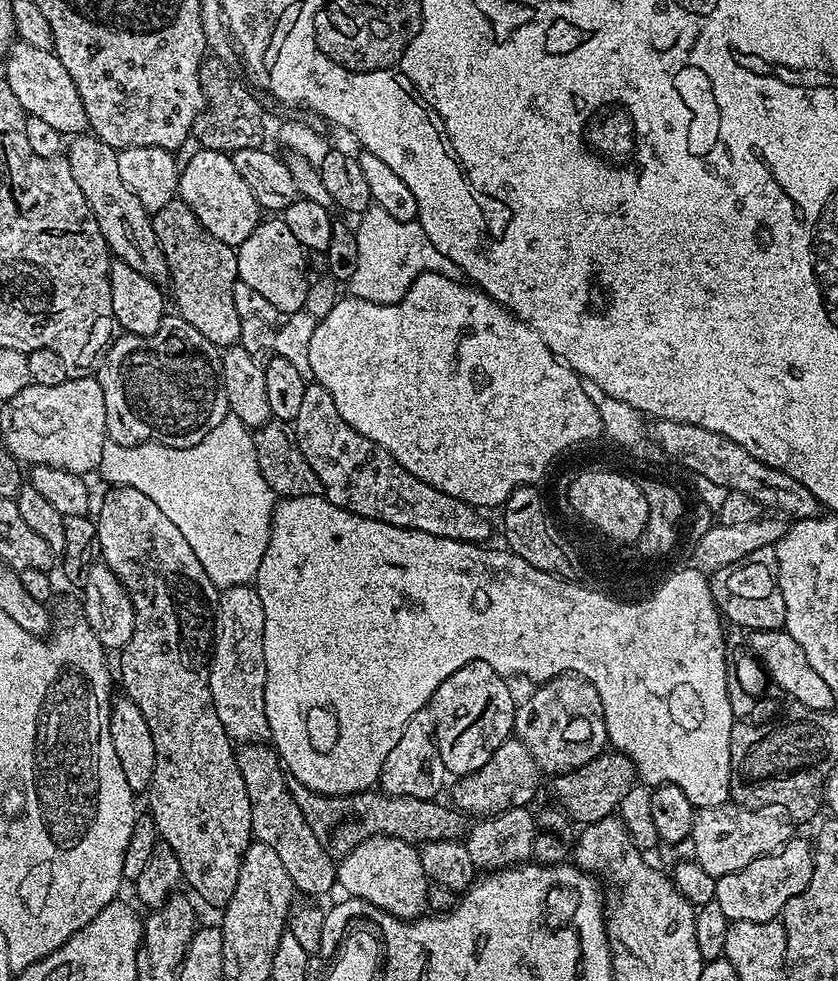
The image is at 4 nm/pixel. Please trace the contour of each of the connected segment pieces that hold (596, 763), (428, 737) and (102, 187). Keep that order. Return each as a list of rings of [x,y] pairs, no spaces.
[[[605,750],[596,756],[586,766],[582,766],[573,772],[567,772],[561,776],[551,777],[552,796],[557,805],[577,825],[593,824],[599,820],[605,820],[613,815],[616,807],[628,796],[628,791],[632,788],[632,783],[637,783],[636,768],[618,751]]]
[[[428,709],[418,710],[410,722],[406,722],[406,730],[402,730],[402,738],[398,738],[398,746],[386,754],[384,769],[378,781],[385,796],[409,796],[419,800],[436,800],[444,788],[446,773],[442,754],[436,745],[436,723],[434,714]]]
[[[76,134],[69,140],[72,141],[69,144],[67,141],[66,159],[70,172],[74,174],[74,182],[78,182],[78,190],[82,190],[86,202],[92,208],[109,253],[117,261],[134,266],[134,270],[138,270],[138,274],[144,278],[150,278],[150,282],[167,285],[168,267],[160,245],[156,243],[152,216],[142,206],[142,202],[138,202],[138,198],[126,190],[126,182],[122,182],[118,171],[117,149],[91,134]]]

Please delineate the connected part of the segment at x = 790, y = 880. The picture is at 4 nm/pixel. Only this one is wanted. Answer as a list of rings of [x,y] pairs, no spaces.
[[[793,838],[770,856],[759,856],[754,858],[742,870],[734,870],[734,874],[726,874],[716,881],[716,901],[722,906],[722,914],[726,914],[728,921],[738,922],[766,922],[775,920],[781,915],[790,902],[810,882],[814,874],[814,848],[799,838]]]

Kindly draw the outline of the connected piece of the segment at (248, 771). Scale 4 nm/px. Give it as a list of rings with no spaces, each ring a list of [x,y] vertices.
[[[240,744],[236,748],[236,765],[238,770],[242,770],[242,782],[246,782],[246,794],[250,794],[250,814],[252,815],[252,835],[257,841],[274,849],[274,854],[278,854],[278,859],[282,862],[286,874],[290,878],[293,889],[297,893],[305,892],[305,897],[324,896],[331,888],[337,887],[336,865],[337,861],[322,846],[318,846],[318,838],[314,838],[314,833],[310,831],[310,826],[306,826],[306,818],[302,818],[302,810],[298,810],[298,802],[288,789],[289,777],[280,763],[279,756],[271,747],[263,744]]]

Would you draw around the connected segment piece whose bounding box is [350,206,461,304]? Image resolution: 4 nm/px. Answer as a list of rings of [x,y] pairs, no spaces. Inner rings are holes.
[[[370,206],[359,217],[360,225],[354,231],[358,238],[358,267],[350,281],[351,295],[359,300],[378,304],[397,304],[410,290],[410,286],[423,272],[441,272],[453,278],[461,275],[460,267],[446,254],[434,250],[434,242],[426,238],[426,230],[416,220],[398,222],[386,210]]]

